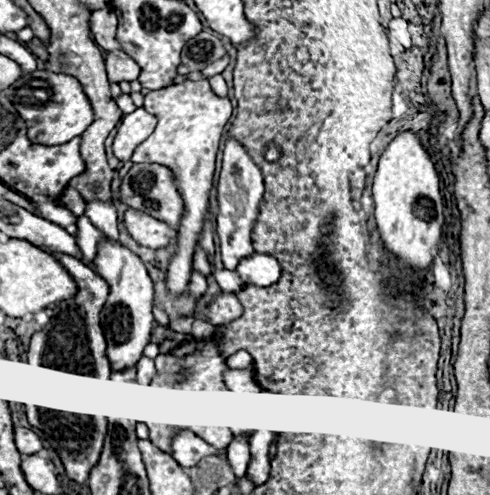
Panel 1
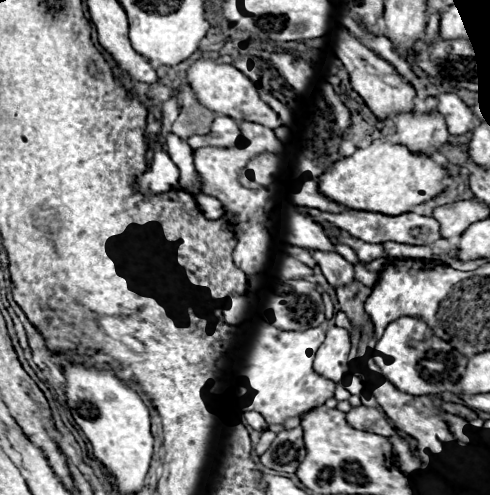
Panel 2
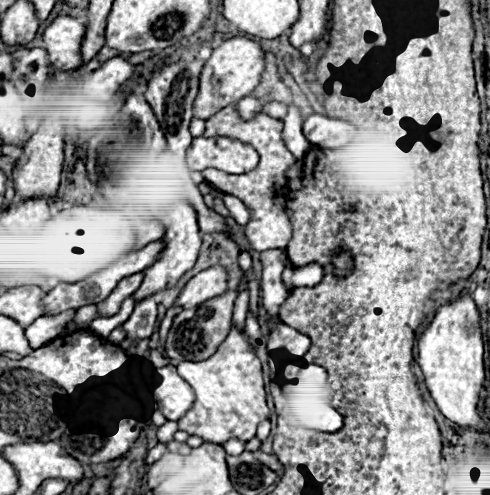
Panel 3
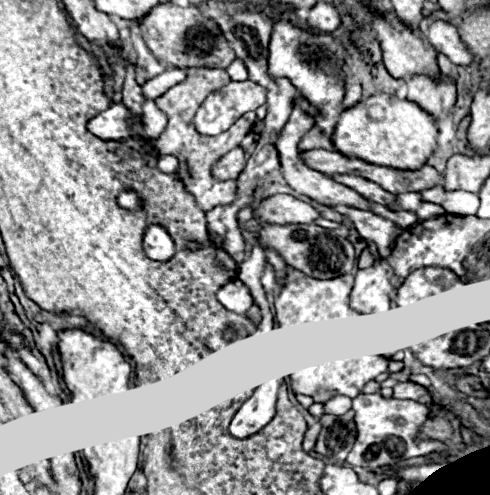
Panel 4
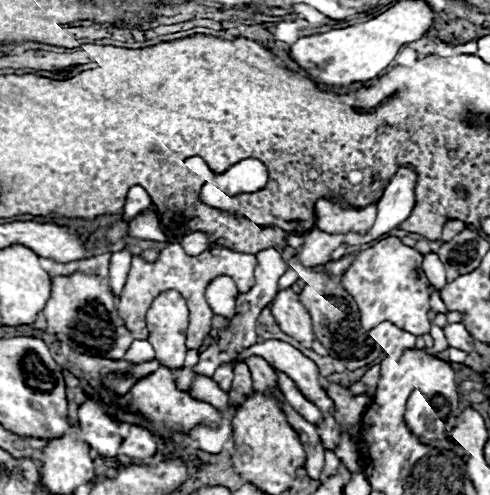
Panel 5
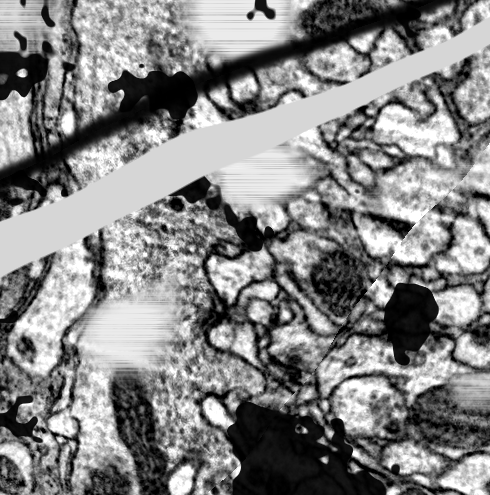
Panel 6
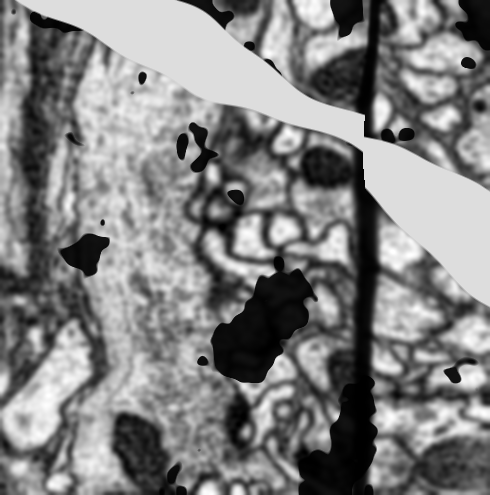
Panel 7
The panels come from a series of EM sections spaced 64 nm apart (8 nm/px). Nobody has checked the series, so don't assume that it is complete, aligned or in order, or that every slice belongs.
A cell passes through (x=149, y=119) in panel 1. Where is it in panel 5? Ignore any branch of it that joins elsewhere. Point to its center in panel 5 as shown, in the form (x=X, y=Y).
(x=430, y=494)

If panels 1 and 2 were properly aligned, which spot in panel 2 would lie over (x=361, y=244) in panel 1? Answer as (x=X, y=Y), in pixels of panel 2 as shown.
(x=144, y=362)

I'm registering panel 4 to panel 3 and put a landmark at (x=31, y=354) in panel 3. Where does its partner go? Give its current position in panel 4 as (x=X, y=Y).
(x=482, y=217)

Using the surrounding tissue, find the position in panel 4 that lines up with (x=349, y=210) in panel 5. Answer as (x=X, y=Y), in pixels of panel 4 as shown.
(x=235, y=315)

